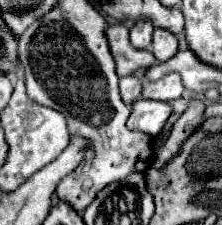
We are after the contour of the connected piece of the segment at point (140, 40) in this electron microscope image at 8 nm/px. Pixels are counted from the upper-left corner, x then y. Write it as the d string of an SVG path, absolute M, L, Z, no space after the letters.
M137 21L131 25L131 45L137 49L149 49L153 37L153 25L149 21Z

